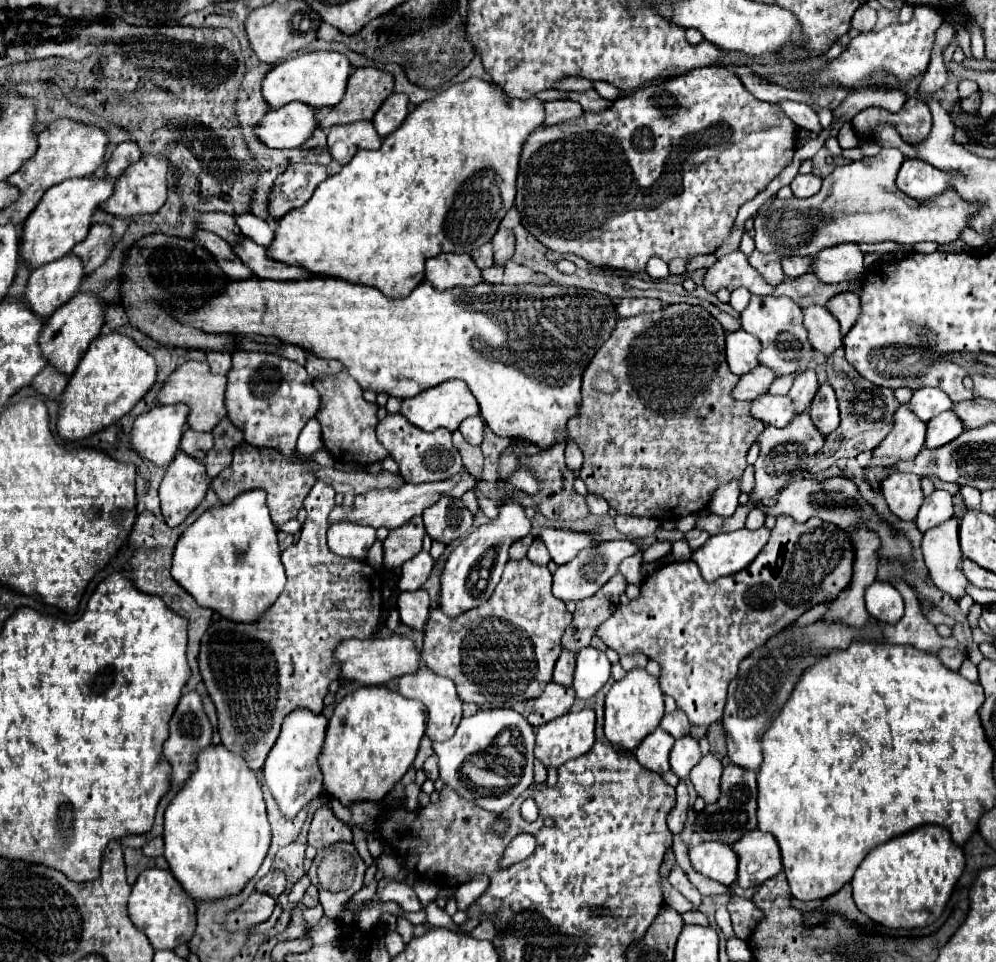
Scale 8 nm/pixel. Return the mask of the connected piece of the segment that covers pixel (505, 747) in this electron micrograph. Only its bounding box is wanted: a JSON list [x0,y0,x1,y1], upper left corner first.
[433,709,535,813]

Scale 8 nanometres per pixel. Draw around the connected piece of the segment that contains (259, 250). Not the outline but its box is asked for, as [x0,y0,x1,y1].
[233,239,313,281]

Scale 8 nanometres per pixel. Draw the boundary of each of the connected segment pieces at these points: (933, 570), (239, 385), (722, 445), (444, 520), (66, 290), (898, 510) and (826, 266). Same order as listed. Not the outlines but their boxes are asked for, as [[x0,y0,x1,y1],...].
[[921,519,967,599],[225,351,319,455],[569,303,765,521],[423,497,473,545],[25,253,83,315],[881,473,925,519],[813,243,865,283]]

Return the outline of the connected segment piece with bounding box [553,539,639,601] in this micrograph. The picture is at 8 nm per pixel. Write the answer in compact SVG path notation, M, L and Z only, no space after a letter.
M619 539L619 541L605 541L597 547L591 547L589 551L581 551L581 555L577 555L573 561L561 565L555 573L553 573L553 595L561 601L581 601L585 597L591 597L593 593L597 593L597 589L601 589L603 583L607 583L615 573L619 563L633 555L637 549L635 543L627 541L627 539Z

